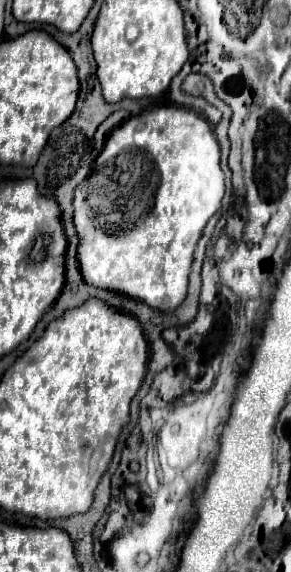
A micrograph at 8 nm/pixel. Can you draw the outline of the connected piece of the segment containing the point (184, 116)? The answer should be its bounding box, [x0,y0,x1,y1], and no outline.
[74,104,222,310]

